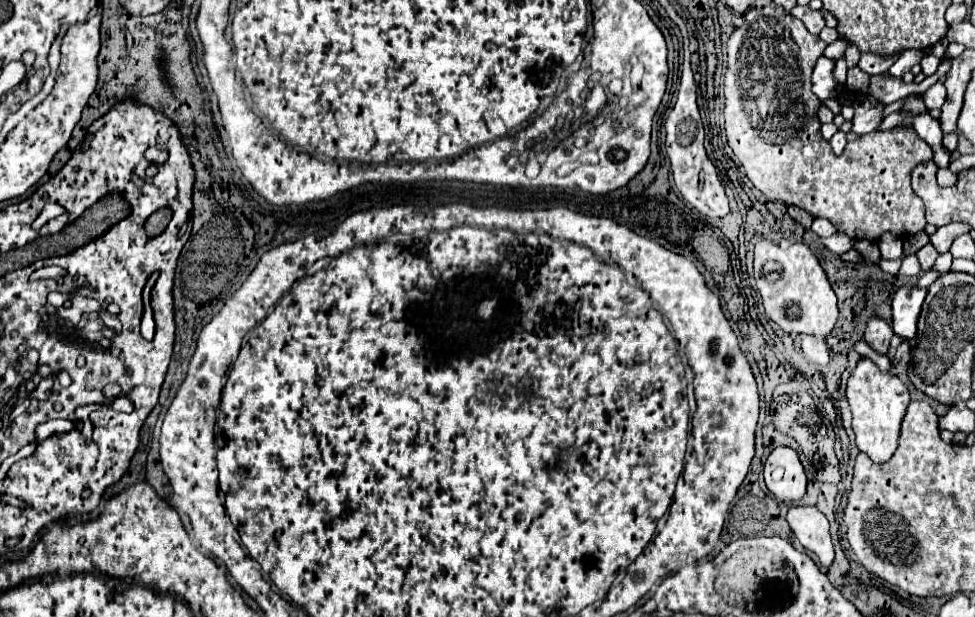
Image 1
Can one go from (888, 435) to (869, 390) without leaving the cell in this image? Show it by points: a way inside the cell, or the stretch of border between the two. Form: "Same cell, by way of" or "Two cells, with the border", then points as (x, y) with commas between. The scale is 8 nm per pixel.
Same cell, by way of (879, 413)

